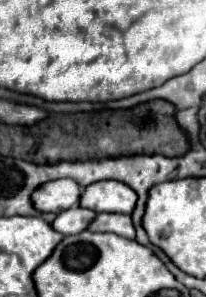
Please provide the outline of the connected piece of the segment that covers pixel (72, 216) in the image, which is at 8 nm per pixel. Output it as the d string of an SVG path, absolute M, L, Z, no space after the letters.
M70 207L62 213L58 213L58 217L52 223L54 231L60 231L62 235L76 235L80 231L84 231L88 227L88 223L94 219L94 211L84 209L84 207Z

